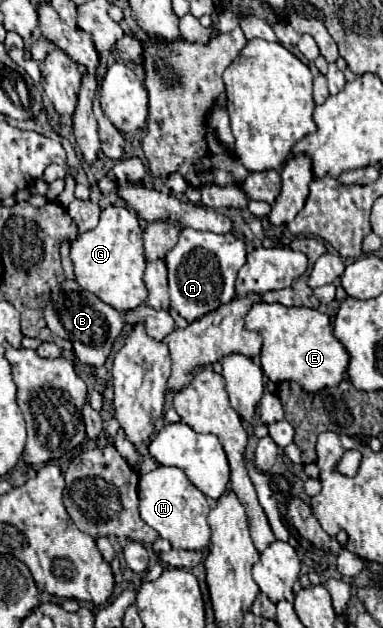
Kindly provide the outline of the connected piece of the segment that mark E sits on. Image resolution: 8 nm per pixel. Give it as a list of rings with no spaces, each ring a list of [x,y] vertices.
[[[254,303],[246,315],[246,329],[256,329],[262,339],[262,371],[274,381],[296,381],[308,393],[338,387],[344,379],[350,355],[334,337],[326,313],[308,307],[284,307],[280,303]]]

